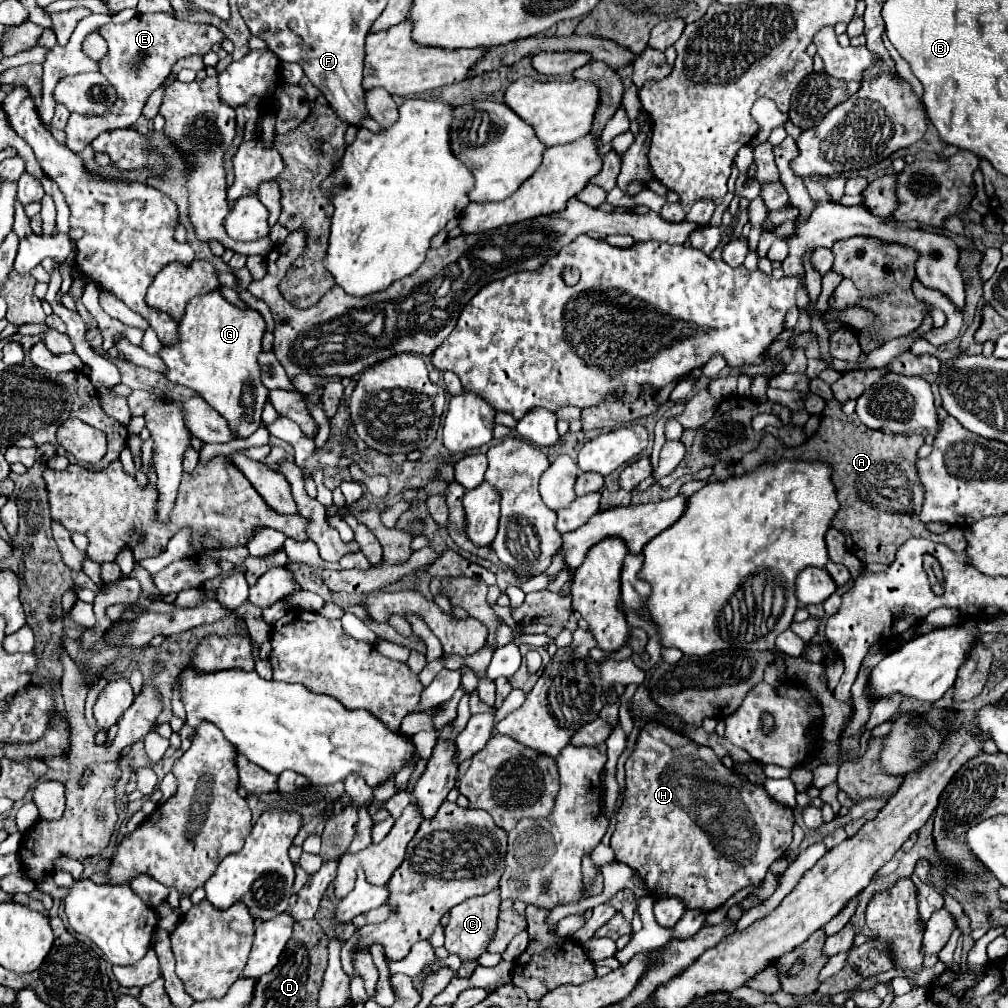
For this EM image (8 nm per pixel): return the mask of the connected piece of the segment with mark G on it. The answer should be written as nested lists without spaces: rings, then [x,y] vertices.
[[[221,290],[201,294],[189,300],[181,320],[181,340],[175,346],[165,346],[161,358],[167,366],[167,380],[189,386],[227,418],[231,430],[247,438],[261,422],[261,410],[269,390],[261,382],[259,354],[265,334],[265,318],[253,308],[239,308],[227,302]]]

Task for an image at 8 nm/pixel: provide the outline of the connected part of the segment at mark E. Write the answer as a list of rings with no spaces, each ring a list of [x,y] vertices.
[[[137,14],[125,24],[105,24],[101,26],[101,36],[109,44],[109,52],[99,62],[101,72],[113,86],[119,86],[119,100],[101,116],[81,116],[71,114],[65,126],[67,148],[73,152],[81,152],[87,144],[91,144],[101,132],[115,128],[129,128],[141,116],[141,110],[163,80],[169,76],[171,66],[187,56],[203,56],[215,44],[221,44],[223,32],[211,24],[201,22],[183,22],[169,18],[165,14]]]

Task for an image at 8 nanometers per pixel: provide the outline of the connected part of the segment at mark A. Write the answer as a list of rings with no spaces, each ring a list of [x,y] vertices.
[[[831,400],[821,412],[819,430],[801,446],[789,448],[777,436],[765,432],[761,444],[751,450],[739,464],[735,464],[735,474],[743,470],[753,470],[763,458],[791,458],[791,460],[823,460],[833,466],[833,482],[837,486],[837,498],[841,510],[833,518],[833,528],[841,530],[847,538],[847,548],[859,560],[865,560],[867,554],[879,556],[883,564],[895,558],[899,544],[905,544],[909,538],[929,538],[935,542],[947,544],[951,550],[965,548],[965,536],[961,528],[947,530],[945,534],[933,534],[919,520],[923,486],[919,482],[915,460],[917,450],[923,444],[921,434],[887,434],[865,426],[857,414],[845,416],[839,412],[839,402]]]

